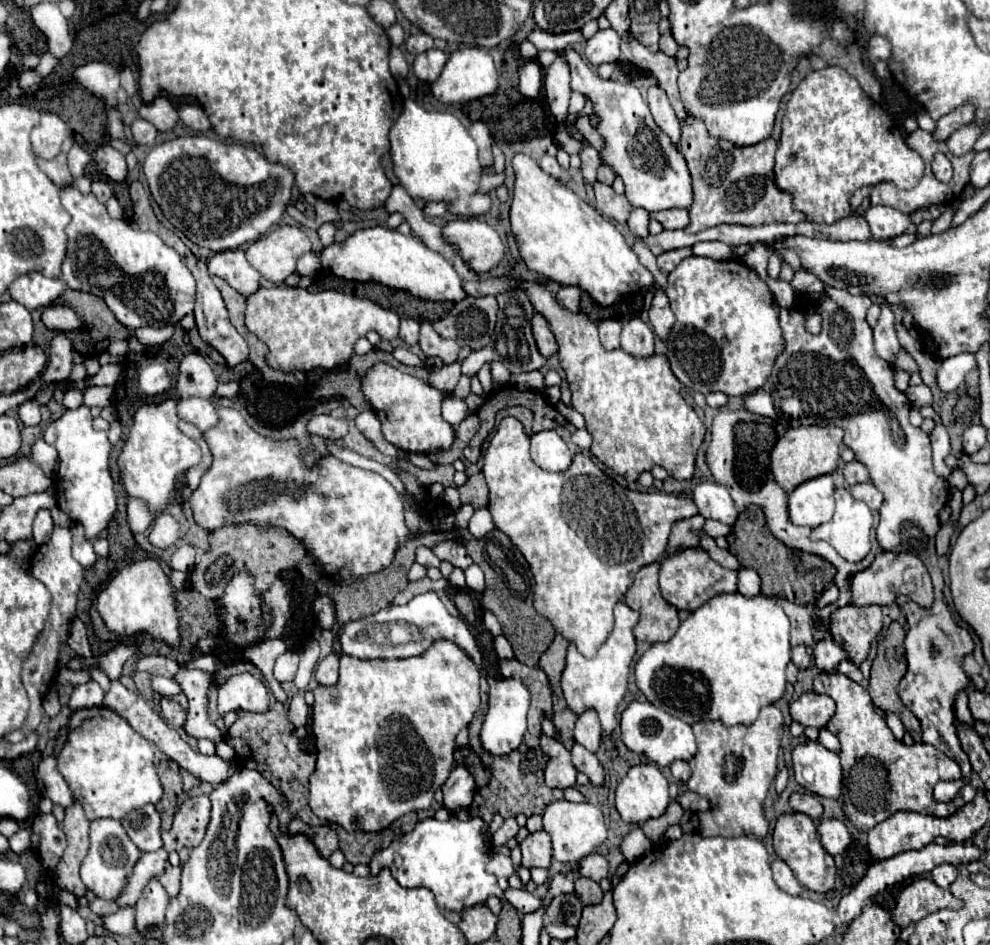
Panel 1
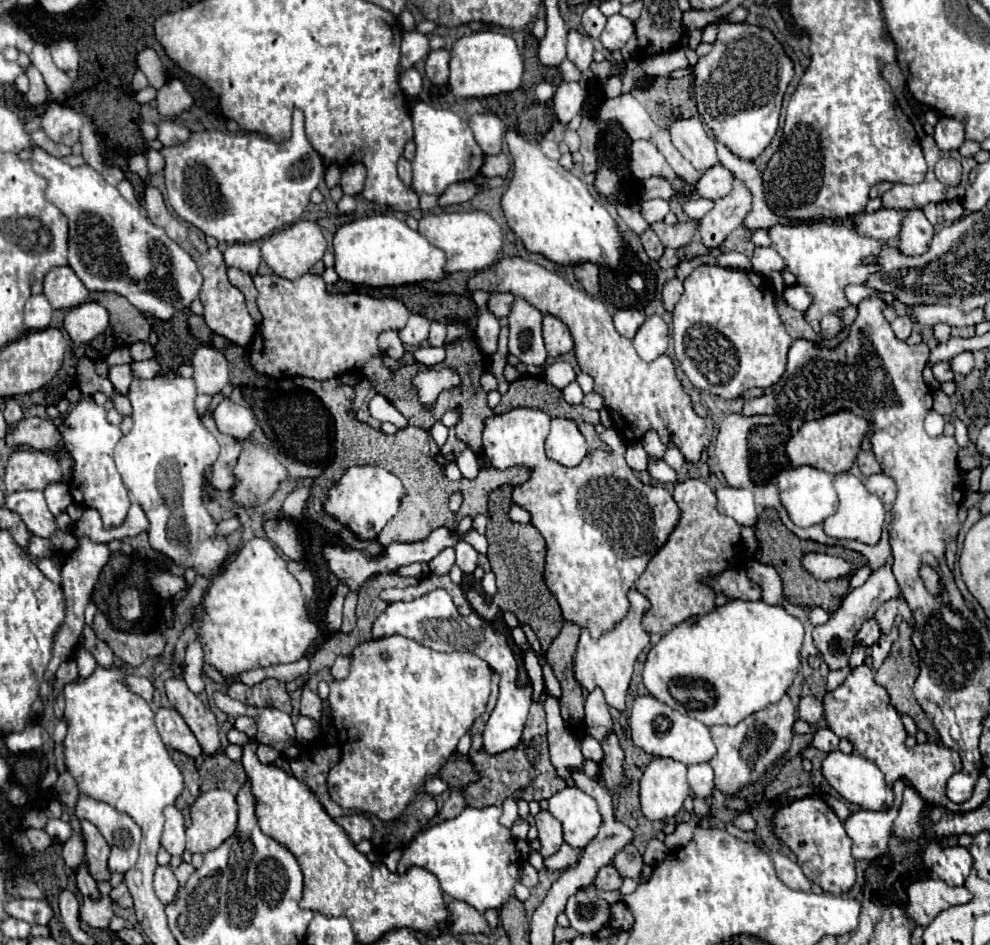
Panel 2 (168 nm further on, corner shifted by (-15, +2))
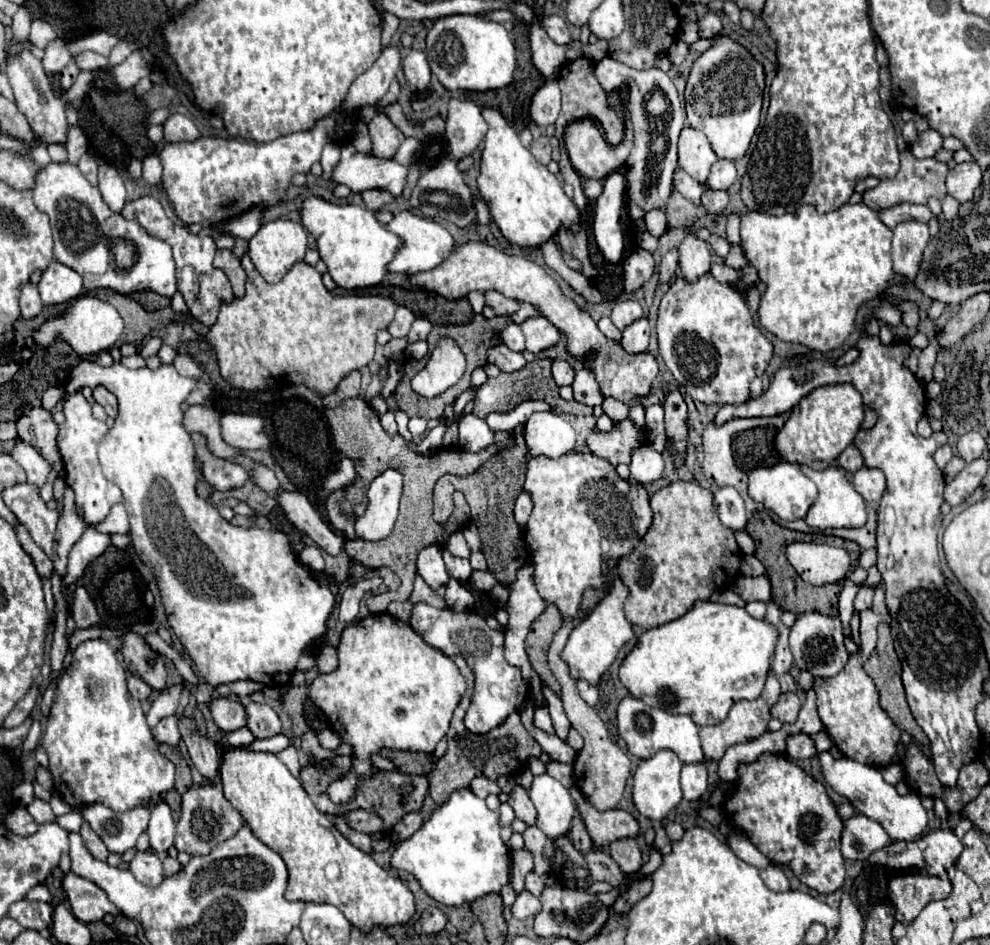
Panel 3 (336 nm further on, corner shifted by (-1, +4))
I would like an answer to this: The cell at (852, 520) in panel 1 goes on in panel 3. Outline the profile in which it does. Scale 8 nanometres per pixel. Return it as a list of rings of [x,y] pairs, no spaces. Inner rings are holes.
[[[833,464],[821,472],[809,468],[809,466],[801,466],[803,474],[809,476],[815,484],[817,484],[817,500],[813,502],[813,506],[807,512],[807,524],[811,528],[859,528],[861,524],[865,524],[867,512],[865,512],[865,498],[853,488],[853,478],[855,473],[843,470],[840,466]]]

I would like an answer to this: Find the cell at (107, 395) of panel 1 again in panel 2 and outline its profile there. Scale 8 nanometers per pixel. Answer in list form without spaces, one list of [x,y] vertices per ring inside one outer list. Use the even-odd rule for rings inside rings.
[[[129,364],[113,366],[113,368],[109,370],[109,380],[111,380],[111,384],[115,386],[115,392],[117,392],[117,394],[121,394],[121,396],[125,396],[125,394],[129,392],[129,386],[131,386],[131,382],[133,380]]]

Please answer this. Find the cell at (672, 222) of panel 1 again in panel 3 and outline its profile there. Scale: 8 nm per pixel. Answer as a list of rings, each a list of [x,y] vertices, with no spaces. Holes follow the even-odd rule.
[[[705,188],[701,202],[703,202],[703,206],[705,206],[707,212],[719,214],[719,212],[723,212],[727,208],[729,194],[727,194],[727,190],[711,190],[711,188]]]

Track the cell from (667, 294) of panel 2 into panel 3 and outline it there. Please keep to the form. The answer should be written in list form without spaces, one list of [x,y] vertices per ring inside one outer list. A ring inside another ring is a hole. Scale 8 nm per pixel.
[[[673,248],[669,250],[663,260],[661,260],[661,266],[659,266],[659,280],[661,282],[669,282],[677,270],[677,260],[679,260],[679,252]]]

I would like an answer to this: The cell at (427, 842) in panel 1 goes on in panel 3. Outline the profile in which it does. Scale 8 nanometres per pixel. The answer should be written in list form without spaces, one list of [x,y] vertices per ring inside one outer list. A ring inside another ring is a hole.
[[[469,788],[463,790],[455,790],[449,800],[439,806],[431,818],[427,822],[423,822],[423,826],[407,840],[403,840],[393,858],[391,858],[391,866],[401,870],[401,872],[409,872],[417,878],[417,882],[421,884],[423,892],[427,892],[431,898],[435,898],[439,904],[445,906],[461,906],[461,904],[469,904],[485,894],[491,892],[501,892],[501,888],[509,882],[509,848],[507,844],[501,840],[499,836],[499,812],[497,810],[489,810],[485,806],[485,800],[477,798]]]

